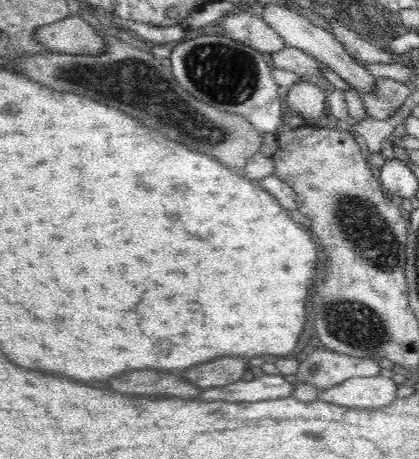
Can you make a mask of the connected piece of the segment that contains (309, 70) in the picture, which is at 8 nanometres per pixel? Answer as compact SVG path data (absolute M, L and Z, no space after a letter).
M286 46L286 48L277 50L268 57L274 64L273 67L296 72L304 79L308 76L322 76L322 72L327 67L324 62L320 62L296 47Z

